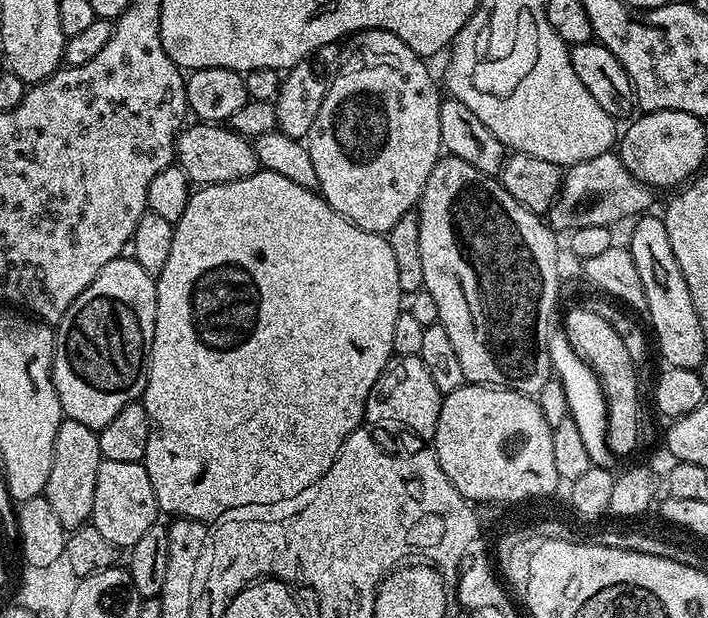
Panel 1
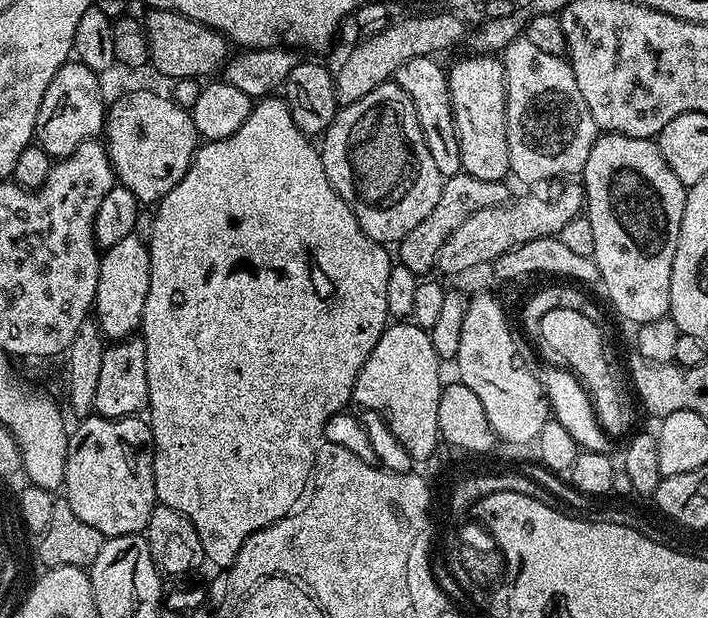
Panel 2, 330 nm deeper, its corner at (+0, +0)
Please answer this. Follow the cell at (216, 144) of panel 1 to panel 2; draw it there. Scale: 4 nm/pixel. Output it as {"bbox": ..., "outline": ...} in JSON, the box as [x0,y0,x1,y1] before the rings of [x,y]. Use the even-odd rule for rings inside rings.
{"bbox":[106,92,198,202],"outline":[[[128,92],[121,100],[111,101],[106,112],[106,147],[119,187],[130,190],[141,202],[159,202],[186,174],[192,156],[198,147],[196,127],[191,111],[178,106],[167,95],[159,96],[156,92]]]}

